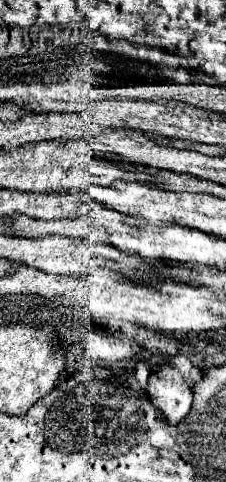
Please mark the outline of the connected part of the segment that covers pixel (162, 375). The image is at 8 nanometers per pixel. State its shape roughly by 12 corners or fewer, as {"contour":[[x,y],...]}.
{"contour":[[163,364],[147,382],[149,400],[179,424],[193,392],[175,366]]}

